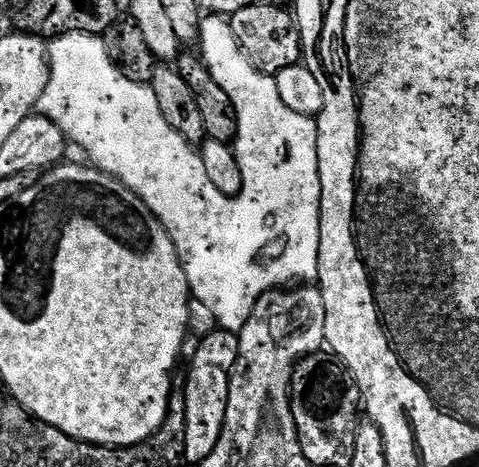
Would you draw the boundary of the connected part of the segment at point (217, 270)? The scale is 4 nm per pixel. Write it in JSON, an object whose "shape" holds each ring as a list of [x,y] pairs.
{"shape":[[[201,17],[198,50],[206,59],[214,80],[226,88],[226,96],[230,96],[236,109],[234,149],[244,181],[240,194],[223,194],[214,188],[199,151],[166,123],[151,85],[126,80],[110,60],[103,37],[61,34],[48,42],[48,83],[38,110],[62,128],[73,147],[81,146],[88,153],[87,161],[91,165],[119,180],[147,204],[166,232],[170,232],[170,240],[174,240],[191,297],[195,301],[197,298],[212,313],[216,321],[213,323],[219,329],[238,332],[246,320],[250,320],[254,304],[262,295],[293,284],[312,284],[319,279],[322,184],[318,172],[318,132],[316,118],[307,118],[286,108],[275,77],[263,74],[250,64],[240,50],[227,17]]]}

